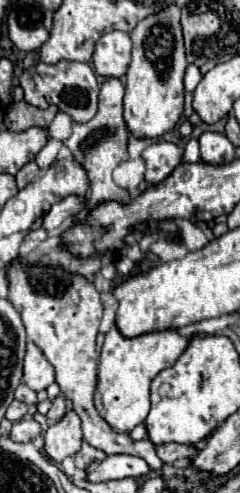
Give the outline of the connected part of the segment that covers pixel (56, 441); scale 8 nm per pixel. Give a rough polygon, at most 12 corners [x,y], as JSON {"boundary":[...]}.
{"boundary":[[74,411],[48,427],[46,455],[60,463],[82,443],[80,417]]}

